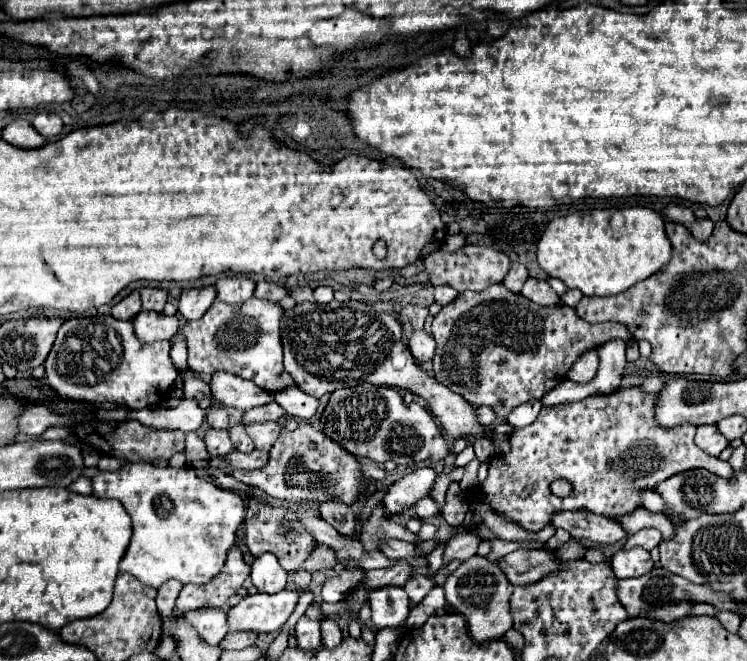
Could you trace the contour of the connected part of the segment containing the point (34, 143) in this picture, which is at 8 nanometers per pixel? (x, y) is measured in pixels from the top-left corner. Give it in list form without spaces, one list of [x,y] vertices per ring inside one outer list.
[[[17,120],[17,122],[11,122],[5,130],[3,130],[3,140],[17,146],[17,148],[39,148],[47,142],[45,136],[39,136],[39,132],[35,132],[35,128],[31,128],[29,122],[23,122],[23,120]]]

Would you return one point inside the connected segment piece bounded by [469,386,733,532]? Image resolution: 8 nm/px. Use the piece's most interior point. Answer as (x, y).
(575, 443)

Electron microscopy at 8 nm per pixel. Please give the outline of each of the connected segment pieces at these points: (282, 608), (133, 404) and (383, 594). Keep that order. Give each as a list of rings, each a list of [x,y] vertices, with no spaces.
[[[283,588],[277,594],[255,594],[243,598],[229,610],[229,630],[277,632],[293,614],[299,592]]]
[[[111,314],[107,316],[83,316],[83,318],[69,318],[61,326],[57,340],[45,360],[45,378],[57,394],[71,398],[71,400],[85,400],[85,402],[115,402],[127,408],[155,408],[163,402],[169,394],[171,384],[179,376],[171,358],[169,358],[171,342],[155,342],[143,344],[135,336],[135,328],[131,320],[115,320]]]
[[[383,586],[369,592],[369,604],[373,610],[373,624],[377,630],[399,626],[409,616],[409,598],[401,586]]]

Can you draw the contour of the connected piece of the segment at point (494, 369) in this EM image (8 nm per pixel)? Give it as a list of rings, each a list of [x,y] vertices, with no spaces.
[[[493,284],[483,292],[461,292],[459,298],[441,308],[433,318],[433,338],[437,350],[433,360],[437,360],[437,380],[461,394],[471,406],[489,406],[499,418],[505,418],[515,406],[527,400],[541,400],[555,384],[559,384],[571,364],[585,352],[611,338],[631,340],[633,336],[617,322],[589,324],[581,320],[573,308],[567,306],[539,306],[521,294],[509,292],[503,284]]]

